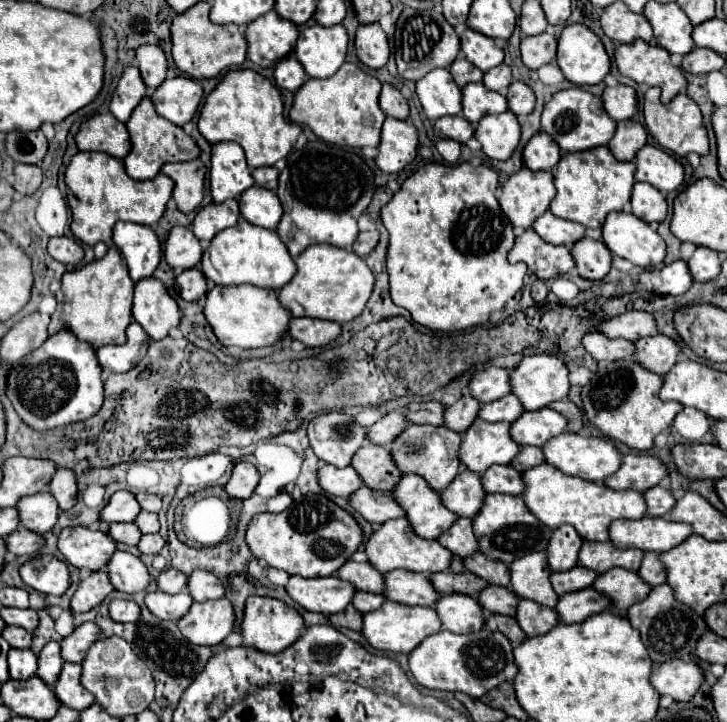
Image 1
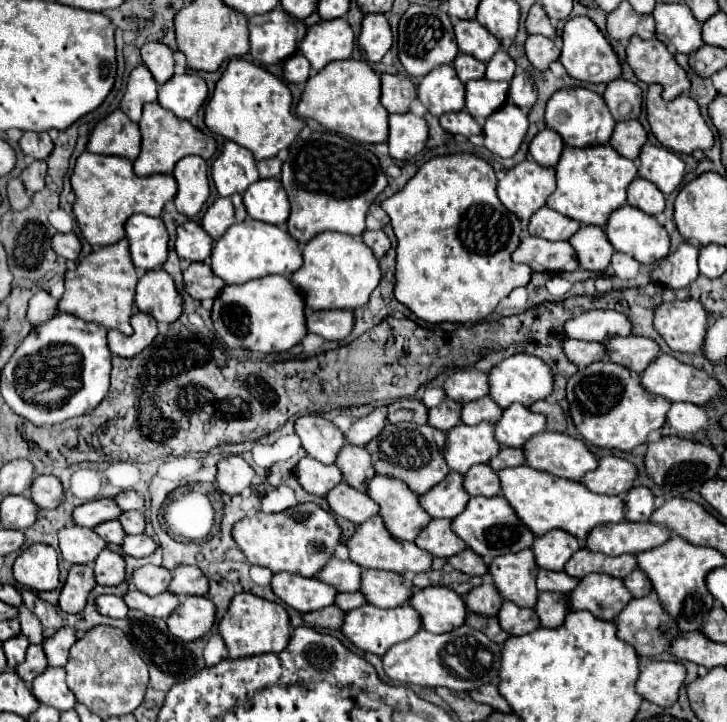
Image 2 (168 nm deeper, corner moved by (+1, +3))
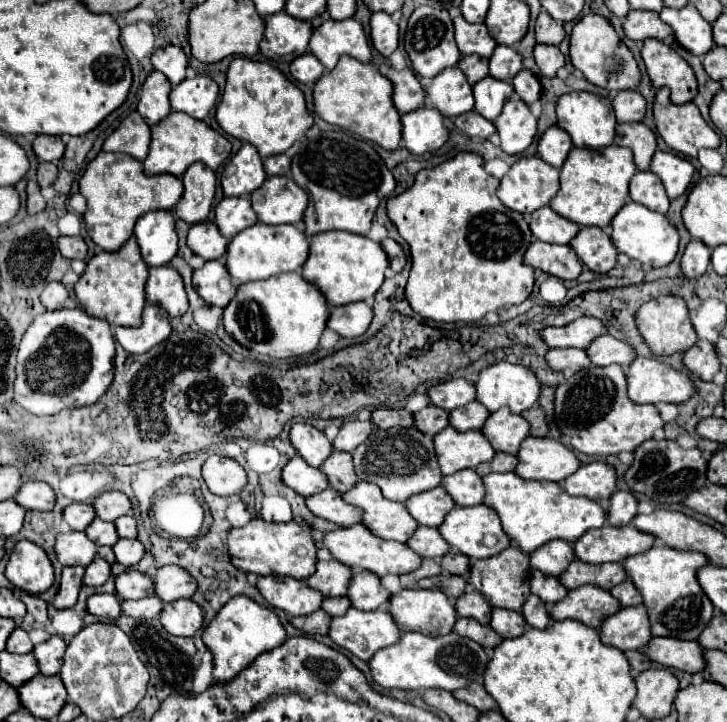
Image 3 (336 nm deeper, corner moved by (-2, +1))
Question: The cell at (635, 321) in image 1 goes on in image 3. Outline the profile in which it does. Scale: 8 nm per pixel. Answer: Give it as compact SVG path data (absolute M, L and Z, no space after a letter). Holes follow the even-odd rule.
M577 318L563 328L543 328L539 334L549 348L585 348L587 342L603 332L603 326L599 326L595 318Z

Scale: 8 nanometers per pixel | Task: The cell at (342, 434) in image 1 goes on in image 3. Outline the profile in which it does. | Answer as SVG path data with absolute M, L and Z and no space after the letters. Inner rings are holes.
M295 422L291 426L289 438L297 454L313 468L319 468L325 462L325 458L333 452L331 442L325 438L325 434L305 422Z

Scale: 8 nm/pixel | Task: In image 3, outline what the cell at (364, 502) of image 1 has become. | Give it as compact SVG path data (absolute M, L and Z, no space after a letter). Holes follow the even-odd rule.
M331 488L305 498L305 506L315 516L325 518L329 522L335 522L341 528L347 528L347 526L359 522L359 510L355 510L355 506L347 506L343 502L341 494L331 490Z

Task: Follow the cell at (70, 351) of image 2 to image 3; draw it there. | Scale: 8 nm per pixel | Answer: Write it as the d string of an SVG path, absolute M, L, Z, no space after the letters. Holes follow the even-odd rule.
M81 306L39 314L29 324L19 346L15 400L27 412L39 416L89 406L97 402L113 382L113 358L115 338L107 320L89 316Z

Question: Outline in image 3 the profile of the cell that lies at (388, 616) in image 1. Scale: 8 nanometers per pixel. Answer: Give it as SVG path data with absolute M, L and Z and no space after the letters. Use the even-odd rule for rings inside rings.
M349 608L343 616L331 618L329 638L353 656L369 660L375 650L399 642L401 632L395 622L391 622L391 614L383 608L373 612Z

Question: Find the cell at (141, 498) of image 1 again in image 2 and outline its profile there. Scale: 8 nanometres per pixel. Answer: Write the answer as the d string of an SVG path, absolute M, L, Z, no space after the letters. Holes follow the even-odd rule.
M134 490L120 492L118 496L114 496L114 500L116 500L116 504L120 504L120 508L124 512L128 512L128 510L140 510L140 512L144 512L144 498L138 492L134 492Z

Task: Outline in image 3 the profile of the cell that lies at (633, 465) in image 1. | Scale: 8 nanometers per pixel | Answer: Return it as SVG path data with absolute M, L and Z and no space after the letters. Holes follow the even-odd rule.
M591 462L581 466L571 478L563 480L563 490L571 496L585 496L605 502L615 492L615 468L605 462Z

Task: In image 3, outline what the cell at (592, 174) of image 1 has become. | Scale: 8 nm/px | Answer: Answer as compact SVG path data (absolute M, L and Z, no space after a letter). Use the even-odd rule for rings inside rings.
M611 144L607 148L573 148L561 168L561 190L549 202L549 206L563 218L577 222L579 226L599 226L611 224L613 216L623 208L629 198L629 180L637 172L631 150Z

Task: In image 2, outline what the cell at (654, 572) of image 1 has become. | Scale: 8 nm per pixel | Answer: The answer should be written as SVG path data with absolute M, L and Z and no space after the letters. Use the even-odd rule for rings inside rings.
M636 568L634 572L630 572L630 574L626 576L624 584L626 584L626 588L632 592L634 598L642 598L642 596L646 596L646 594L652 590L652 586L650 586L650 582L648 582L648 576L646 576L640 568Z

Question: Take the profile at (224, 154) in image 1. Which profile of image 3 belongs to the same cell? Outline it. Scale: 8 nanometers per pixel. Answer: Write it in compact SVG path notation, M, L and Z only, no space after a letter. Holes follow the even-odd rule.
M243 144L241 150L225 164L221 186L225 196L249 196L267 178L261 156L253 144Z

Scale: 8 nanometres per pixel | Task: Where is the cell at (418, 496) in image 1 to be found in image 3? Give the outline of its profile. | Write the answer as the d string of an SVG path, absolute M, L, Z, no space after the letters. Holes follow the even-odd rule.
M357 482L343 494L343 500L363 510L361 524L365 524L377 538L407 542L417 528L417 522L407 514L405 504L383 498L375 484Z

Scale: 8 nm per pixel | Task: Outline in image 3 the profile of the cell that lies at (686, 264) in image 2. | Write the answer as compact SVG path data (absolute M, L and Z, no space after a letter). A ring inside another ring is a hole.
M691 240L681 258L681 272L687 278L697 278L705 274L711 262L711 248L705 246L701 240Z

